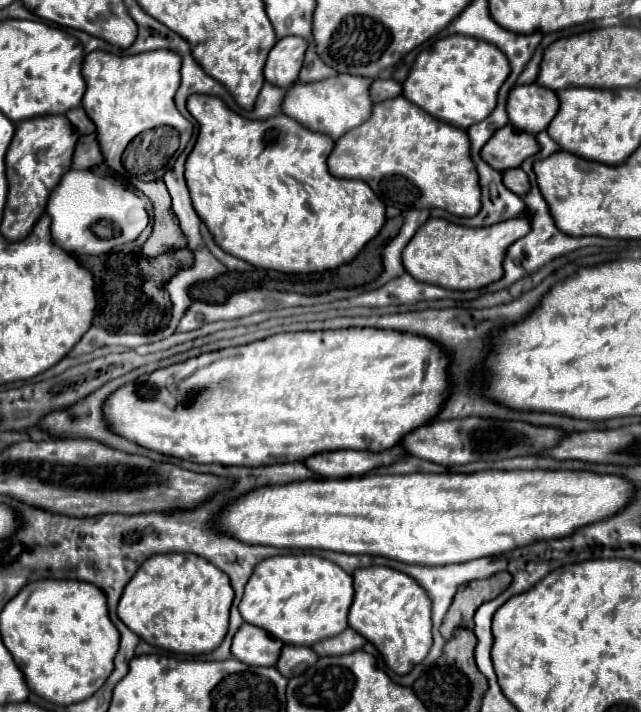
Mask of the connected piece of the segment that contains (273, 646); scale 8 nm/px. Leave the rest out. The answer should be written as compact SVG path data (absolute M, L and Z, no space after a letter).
M243 623L233 637L231 653L235 659L247 665L267 665L273 667L279 659L283 641L271 637L265 629L251 623Z

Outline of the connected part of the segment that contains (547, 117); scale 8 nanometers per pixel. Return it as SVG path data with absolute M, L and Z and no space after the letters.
M535 83L517 85L511 89L507 97L507 115L511 127L523 129L533 135L547 129L557 109L559 99L555 91L539 87Z

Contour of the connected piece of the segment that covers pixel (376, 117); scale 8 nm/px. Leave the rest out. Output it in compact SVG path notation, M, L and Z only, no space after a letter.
M405 97L375 103L371 117L363 125L347 131L335 141L335 147L327 159L327 167L335 177L365 181L385 205L393 205L397 209L439 207L459 217L473 217L479 213L479 179L469 155L467 133L459 127L441 123L417 105L409 103Z

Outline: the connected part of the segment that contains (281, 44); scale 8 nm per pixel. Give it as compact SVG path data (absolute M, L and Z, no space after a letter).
M303 37L279 39L275 47L269 51L265 63L265 79L281 89L293 85L303 65L305 49L307 49L307 41L303 41Z

